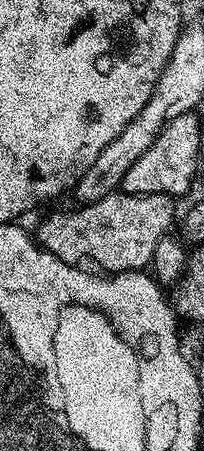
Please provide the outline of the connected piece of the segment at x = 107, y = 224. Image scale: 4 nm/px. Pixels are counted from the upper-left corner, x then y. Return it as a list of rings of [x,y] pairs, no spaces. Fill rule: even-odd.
[[[117,191],[92,204],[75,206],[72,212],[55,212],[39,224],[37,240],[67,264],[82,265],[92,260],[107,274],[138,272],[152,263],[158,240],[172,231],[176,201],[165,193]]]

